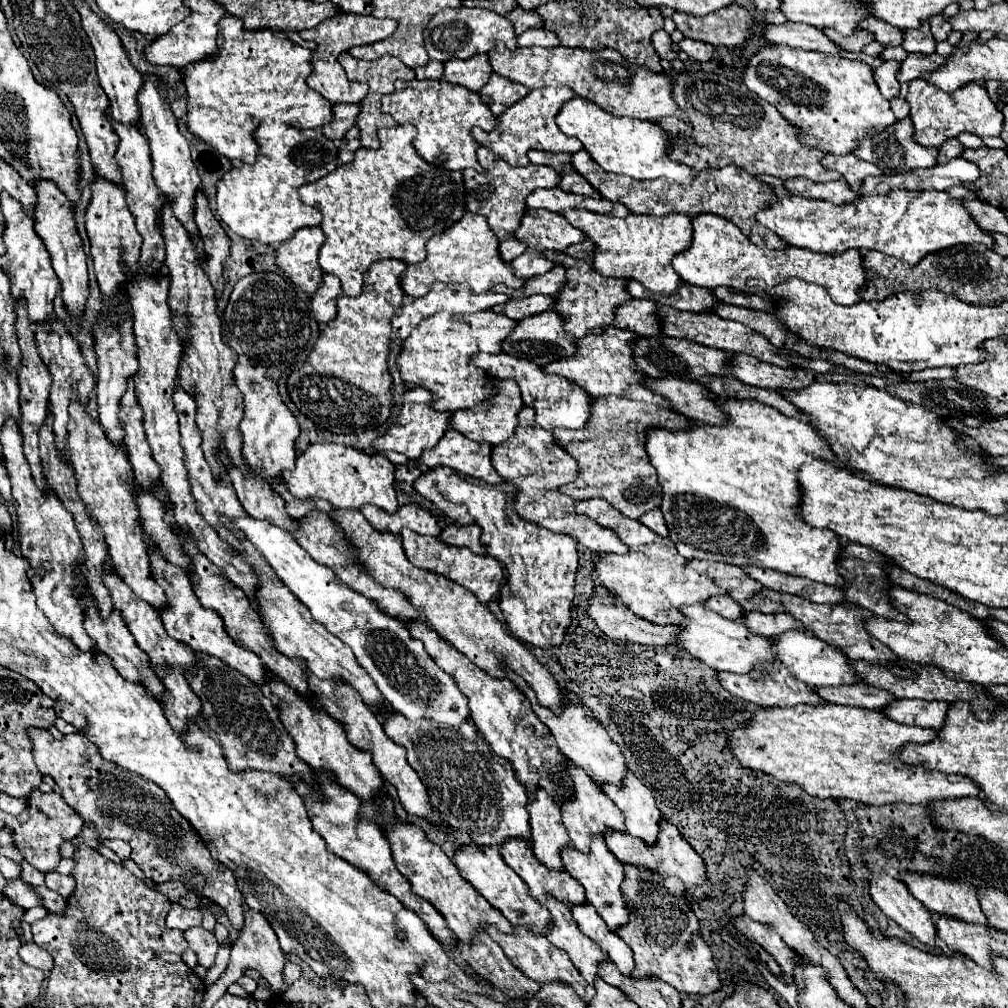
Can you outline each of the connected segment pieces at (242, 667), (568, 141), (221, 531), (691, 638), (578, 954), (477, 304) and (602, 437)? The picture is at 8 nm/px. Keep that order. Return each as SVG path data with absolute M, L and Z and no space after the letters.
M148 543L148 555L152 555L152 575L156 575L156 583L160 583L160 587L164 587L164 595L168 595L168 607L158 613L168 635L186 643L194 651L214 655L214 657L222 659L226 665L240 671L242 675L248 675L248 679L252 679L256 685L260 685L262 693L276 705L278 697L274 697L270 693L268 685L264 685L266 669L264 669L260 657L256 653L232 643L232 637L224 631L224 621L220 619L220 615L216 615L216 611L212 611L212 609L202 609L200 601L196 599L196 595L192 591L188 575L184 575L184 571L180 571L180 567L172 567L172 563L164 563L164 559L160 559L160 555L156 555L156 551L152 551L152 543Z
M570 87L534 89L528 93L528 97L520 99L516 105L508 107L500 115L500 123L490 133L482 131L480 127L474 127L472 135L480 145L492 149L496 155L500 155L504 161L508 161L514 167L530 165L530 159L528 159L530 149L542 149L542 151L550 151L550 153L564 153L564 151L576 153L582 149L582 143L578 139L564 135L556 127L556 115L560 113L560 107L564 107L564 103L568 103L568 99L574 99L574 97L576 97L576 93Z
M176 377L176 391L174 391L174 405L176 405L176 413L180 417L180 435L182 435L182 449L184 449L184 465L188 471L188 479L190 479L190 487L192 487L192 495L196 499L196 507L200 511L200 515L206 519L208 525L212 525L218 535L222 539L226 539L228 529L218 521L220 515L226 515L228 519L236 519L236 517L244 517L246 511L242 507L242 503L238 501L232 483L228 481L228 473L220 471L220 479L216 481L208 461L204 459L202 453L202 437L200 437L200 429L196 427L196 399L184 391L184 387L180 387L180 379Z
M704 605L682 607L682 613L686 615L686 621L680 625L680 633L676 635L676 645L680 645L692 657L704 661L708 667L716 671L746 675L748 671L754 671L756 665L776 661L776 647L772 639L750 633L742 621L730 621L726 617L720 617L708 611Z
M548 899L546 907L552 915L546 939L558 949L564 949L576 969L582 973L582 977L588 983L594 983L594 977L598 975L598 965L606 959L606 953L598 947L596 941L592 941L578 929L566 903L560 903L558 899Z
M434 283L432 289L420 297L414 299L412 303L400 307L400 311L396 311L396 317L404 317L404 325L406 327L394 327L394 335L398 335L400 339L406 339L412 329L416 327L416 323L420 323L420 319L428 319L428 315L446 311L446 313L480 313L480 311L488 311L494 305L506 303L510 299L510 295L504 293L482 293L476 295L474 291L470 291L468 285L446 285L446 283Z
M596 397L592 405L592 417L588 425L580 431L570 429L554 429L554 437L558 443L578 461L580 477L560 487L564 495L570 495L576 501L584 499L606 499L614 505L622 515L630 519L642 517L646 511L658 509L662 499L662 487L658 483L656 469L652 467L646 453L646 437L648 429L664 427L668 431L686 429L690 425L680 413L670 407L660 407L652 403L630 401L624 397Z

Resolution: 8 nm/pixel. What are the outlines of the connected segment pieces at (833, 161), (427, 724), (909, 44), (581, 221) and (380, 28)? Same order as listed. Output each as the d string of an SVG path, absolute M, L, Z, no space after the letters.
M828 153L822 157L820 163L824 163L826 169L838 171L846 179L846 183L852 187L852 191L856 191L856 193L860 193L860 187L866 177L882 177L884 175L884 171L880 171L880 167L858 159L856 155L838 157L838 155Z
M390 707L384 731L394 743L406 749L408 763L426 785L432 807L450 827L466 831L476 845L502 845L508 837L530 839L524 785L512 775L508 759L492 755L492 749L472 721L464 721L458 729L440 727L432 719L412 723L404 715L396 715Z
M922 23L922 27L918 27L918 29L904 31L902 47L908 53L920 53L920 55L936 53L936 39L934 39L934 35L930 31L930 25Z
M568 209L562 215L568 219L570 225L582 229L588 239L598 245L592 265L602 275L636 279L646 289L666 295L672 295L684 285L684 281L680 279L680 275L676 275L672 267L672 259L692 245L692 217L682 213L670 213L664 217L630 213L628 217L620 219L584 209Z
M338 13L336 17L330 17L326 21L322 21L316 29L316 51L314 51L314 71L308 77L308 85L318 91L324 99L328 99L330 103L360 103L364 99L364 95L368 93L368 83L352 83L344 71L344 67L340 67L338 57L340 53L352 49L354 45L368 45L368 43L376 43L376 41L384 41L388 35L392 35L396 31L396 21L392 19L376 19L372 15L348 15L348 13Z

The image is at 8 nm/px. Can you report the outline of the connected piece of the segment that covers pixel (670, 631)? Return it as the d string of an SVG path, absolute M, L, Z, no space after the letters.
M594 587L594 597L588 603L588 615L615 641L670 647L672 635L676 633L674 625L656 625L646 619L636 619L632 611L620 607L620 603L616 603L616 599L612 599L612 595L602 587Z

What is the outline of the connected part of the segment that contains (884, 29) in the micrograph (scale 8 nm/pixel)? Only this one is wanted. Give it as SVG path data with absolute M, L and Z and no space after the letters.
M870 17L868 21L860 23L860 27L872 31L876 35L876 41L880 41L884 47L896 47L896 45L900 45L902 31L898 27L892 27L890 23L884 23L882 19Z

